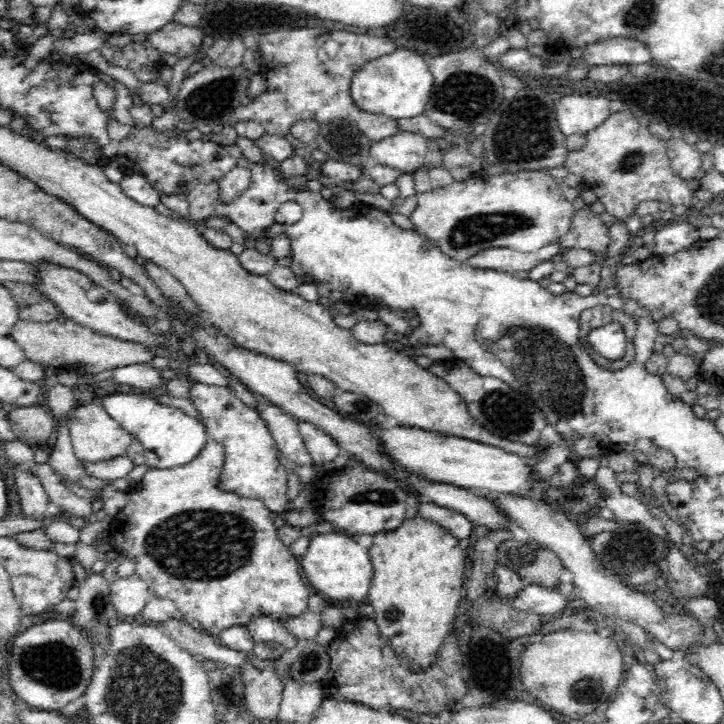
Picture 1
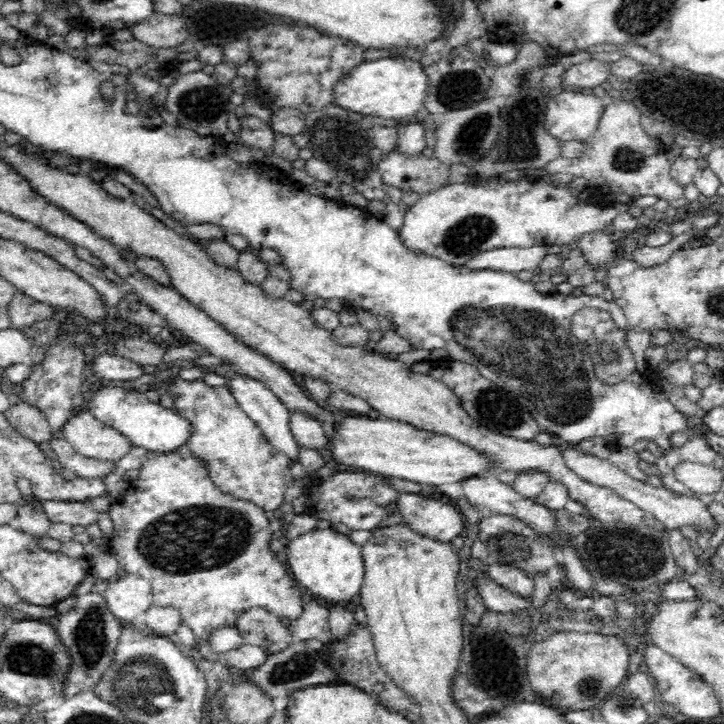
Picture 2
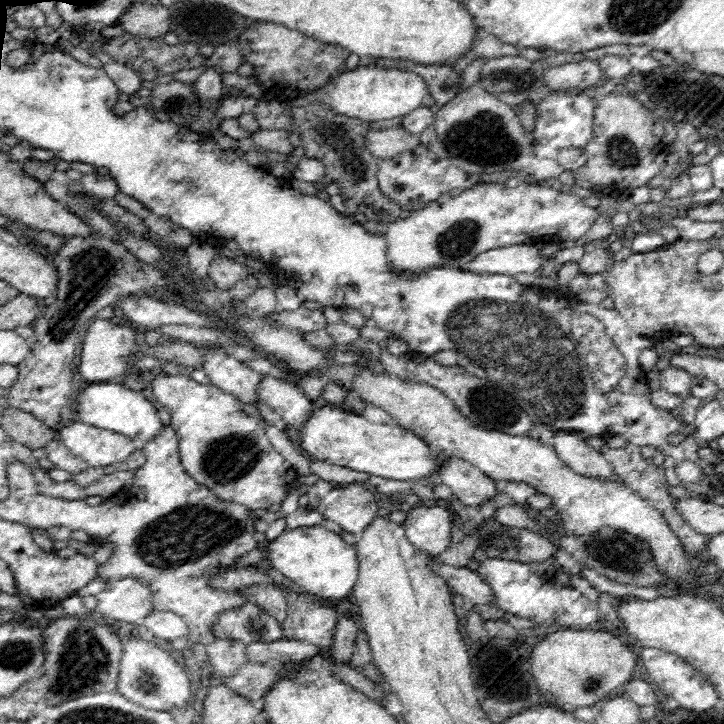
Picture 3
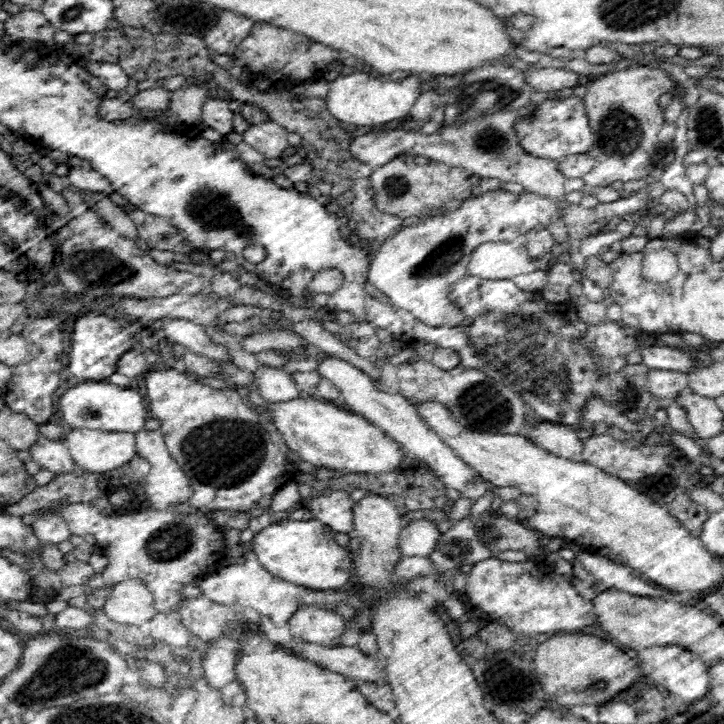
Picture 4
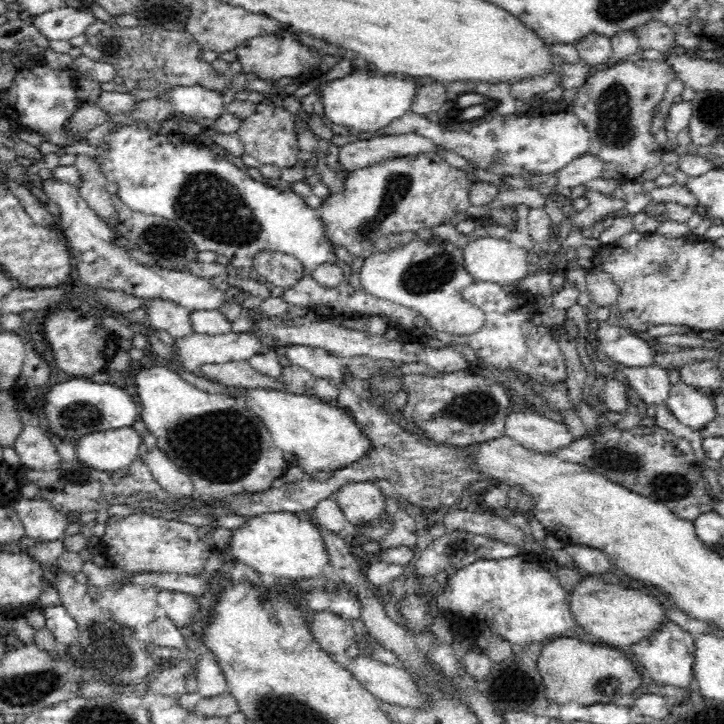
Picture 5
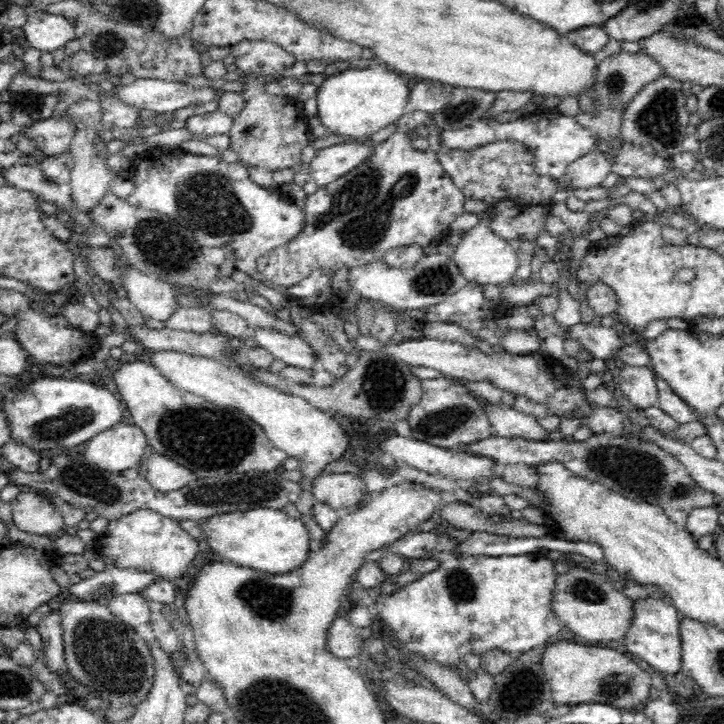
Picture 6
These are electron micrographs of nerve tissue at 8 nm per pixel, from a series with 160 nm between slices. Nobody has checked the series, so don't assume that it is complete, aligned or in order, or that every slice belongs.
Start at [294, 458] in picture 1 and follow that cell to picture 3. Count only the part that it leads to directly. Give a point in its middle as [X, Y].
[226, 372]

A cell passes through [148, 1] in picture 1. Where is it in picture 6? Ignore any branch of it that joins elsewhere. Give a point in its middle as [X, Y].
[46, 32]

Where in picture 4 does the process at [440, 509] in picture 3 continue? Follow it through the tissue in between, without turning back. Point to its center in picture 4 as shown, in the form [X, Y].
[420, 538]

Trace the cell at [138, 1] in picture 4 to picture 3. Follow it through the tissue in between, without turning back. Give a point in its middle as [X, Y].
[153, 21]

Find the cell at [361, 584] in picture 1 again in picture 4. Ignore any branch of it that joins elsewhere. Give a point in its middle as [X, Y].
[304, 553]

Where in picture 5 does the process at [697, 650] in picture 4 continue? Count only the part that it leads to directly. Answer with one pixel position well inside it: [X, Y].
[613, 613]

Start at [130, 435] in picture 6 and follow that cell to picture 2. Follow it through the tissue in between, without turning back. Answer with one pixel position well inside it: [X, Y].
[90, 438]

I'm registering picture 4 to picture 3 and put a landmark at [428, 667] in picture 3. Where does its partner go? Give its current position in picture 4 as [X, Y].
[428, 667]

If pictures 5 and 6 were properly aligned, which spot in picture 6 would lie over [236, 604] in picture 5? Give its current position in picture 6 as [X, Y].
[236, 604]

